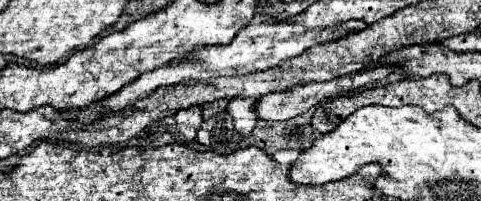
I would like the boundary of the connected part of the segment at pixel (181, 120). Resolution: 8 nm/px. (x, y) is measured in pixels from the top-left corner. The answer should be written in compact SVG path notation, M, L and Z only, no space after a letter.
M191 106L191 108L187 108L187 110L179 110L179 112L175 114L175 120L177 120L177 130L181 132L181 136L183 136L187 142L191 142L191 140L195 140L197 130L199 130L199 126L201 126L201 122L203 122L203 118L201 118L201 108L199 108L199 106Z

